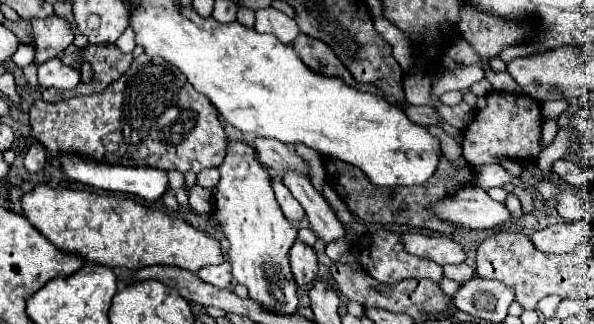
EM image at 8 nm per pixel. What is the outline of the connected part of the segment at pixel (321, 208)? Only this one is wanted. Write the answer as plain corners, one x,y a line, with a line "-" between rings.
283,172
283,184
299,200
299,204
303,206
303,210
305,210
305,214
309,218
309,224
311,224
313,232
325,244
343,238
345,230
341,226
341,222
337,220
337,216
333,214
333,210
325,202
325,198
311,186
311,182
303,174

